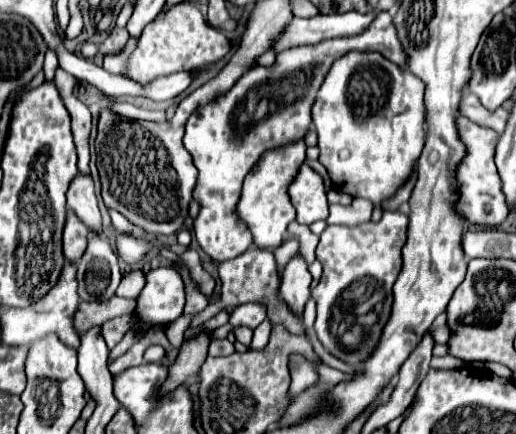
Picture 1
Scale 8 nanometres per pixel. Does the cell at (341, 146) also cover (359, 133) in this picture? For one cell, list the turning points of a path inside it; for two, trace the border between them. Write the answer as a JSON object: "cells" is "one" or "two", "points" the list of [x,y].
{"cells":"one","points":[[346,135]]}

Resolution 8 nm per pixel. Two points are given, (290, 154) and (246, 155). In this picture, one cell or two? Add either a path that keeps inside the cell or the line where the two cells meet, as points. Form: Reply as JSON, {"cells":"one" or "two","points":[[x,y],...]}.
{"cells":"two","points":[[238,209],[237,205],[241,198],[243,181],[252,171],[260,156],[266,150],[285,146],[291,141],[304,137]]}

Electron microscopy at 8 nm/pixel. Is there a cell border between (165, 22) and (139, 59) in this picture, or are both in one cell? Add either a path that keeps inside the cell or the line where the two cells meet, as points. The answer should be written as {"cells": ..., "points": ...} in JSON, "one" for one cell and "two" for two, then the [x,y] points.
{"cells":"one","points":[[149,45],[141,60]]}

